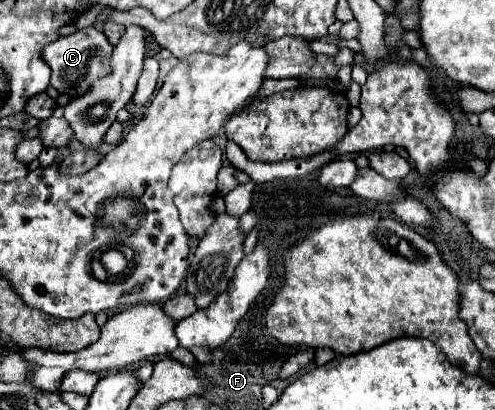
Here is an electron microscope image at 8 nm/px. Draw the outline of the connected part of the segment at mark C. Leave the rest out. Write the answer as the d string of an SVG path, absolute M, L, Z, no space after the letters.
M94 26L76 30L74 34L68 34L68 36L60 36L58 40L54 40L42 48L42 58L52 68L50 84L60 94L66 94L70 98L84 94L94 80L98 80L110 72L110 54L112 54L112 46L110 46L108 38L104 36L102 30L98 30Z

